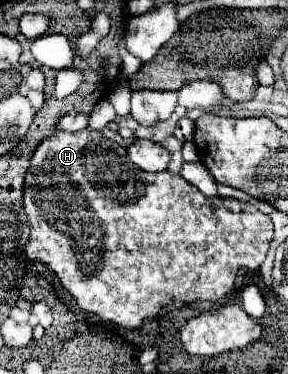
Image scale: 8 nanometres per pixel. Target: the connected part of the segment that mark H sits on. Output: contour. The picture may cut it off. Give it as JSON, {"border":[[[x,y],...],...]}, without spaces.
{"border":[[[78,131],[78,133],[52,135],[38,145],[38,149],[34,151],[34,155],[30,159],[30,167],[28,167],[26,181],[24,181],[24,213],[28,215],[28,221],[30,221],[26,259],[42,261],[52,271],[56,271],[62,287],[74,297],[74,301],[78,303],[78,307],[82,311],[98,315],[100,319],[116,323],[120,327],[136,327],[136,329],[142,327],[142,323],[148,317],[166,315],[168,311],[180,309],[180,307],[194,303],[194,301],[218,303],[222,297],[226,297],[226,293],[230,293],[230,289],[234,287],[236,273],[242,267],[246,271],[256,271],[262,265],[262,261],[268,253],[268,245],[272,241],[272,221],[268,215],[260,213],[254,205],[248,205],[248,203],[242,203],[242,201],[230,199],[230,197],[228,199],[226,197],[206,197],[194,185],[190,185],[180,175],[174,175],[170,171],[146,173],[146,171],[134,167],[134,163],[130,163],[124,145],[112,143],[100,131]]]}

